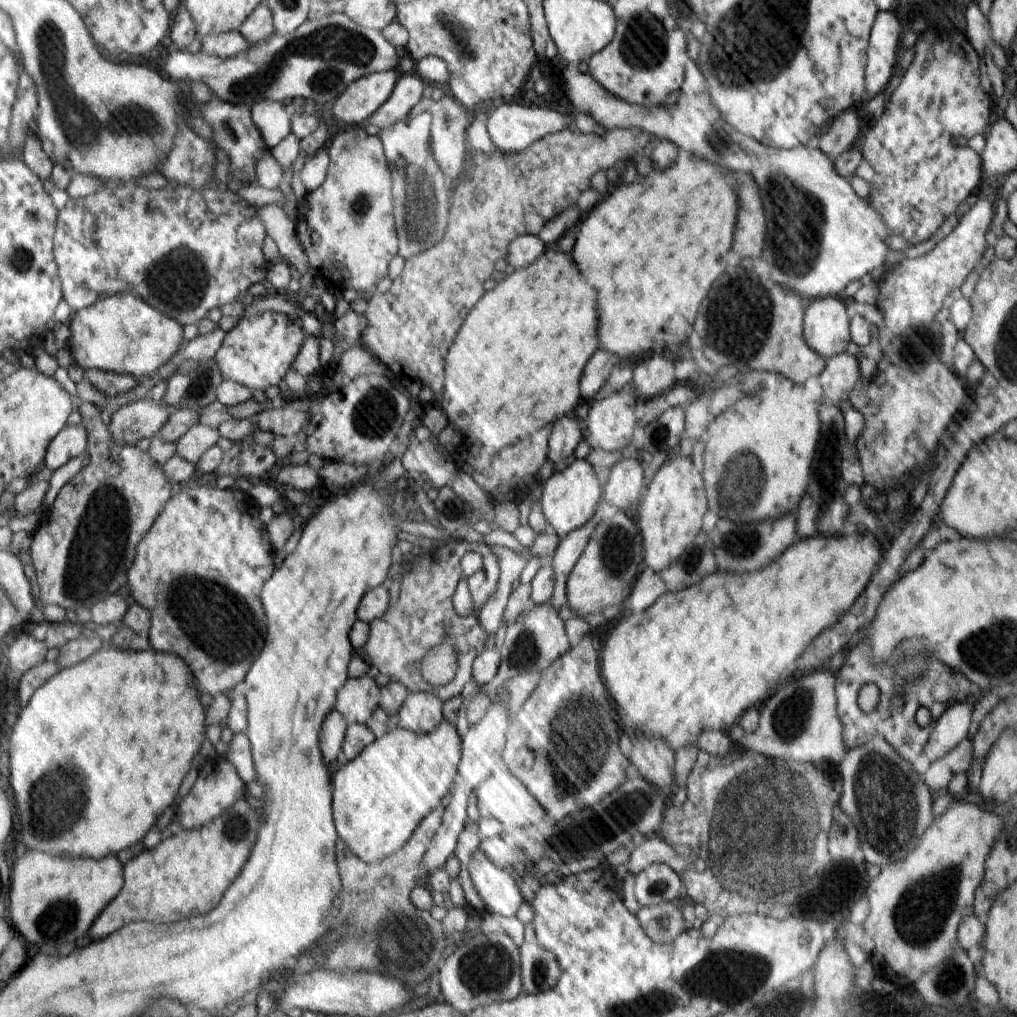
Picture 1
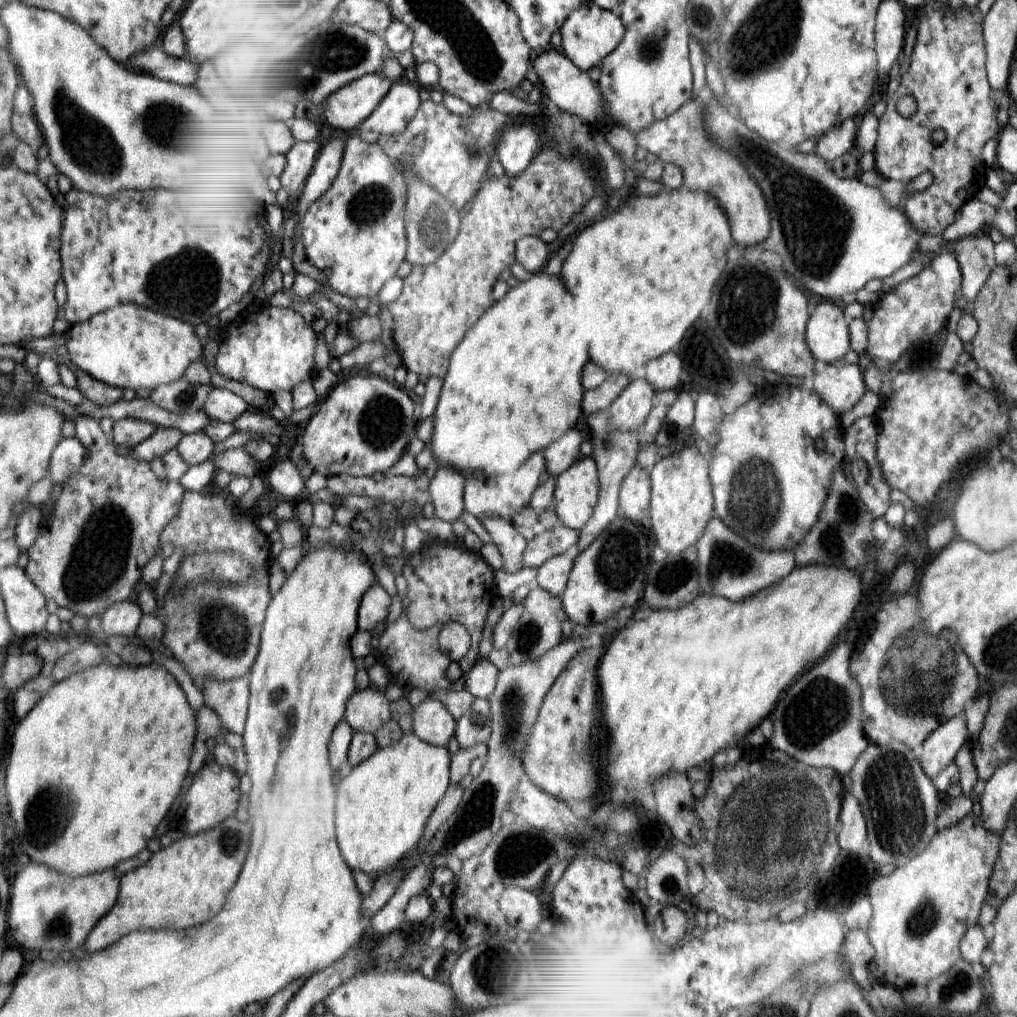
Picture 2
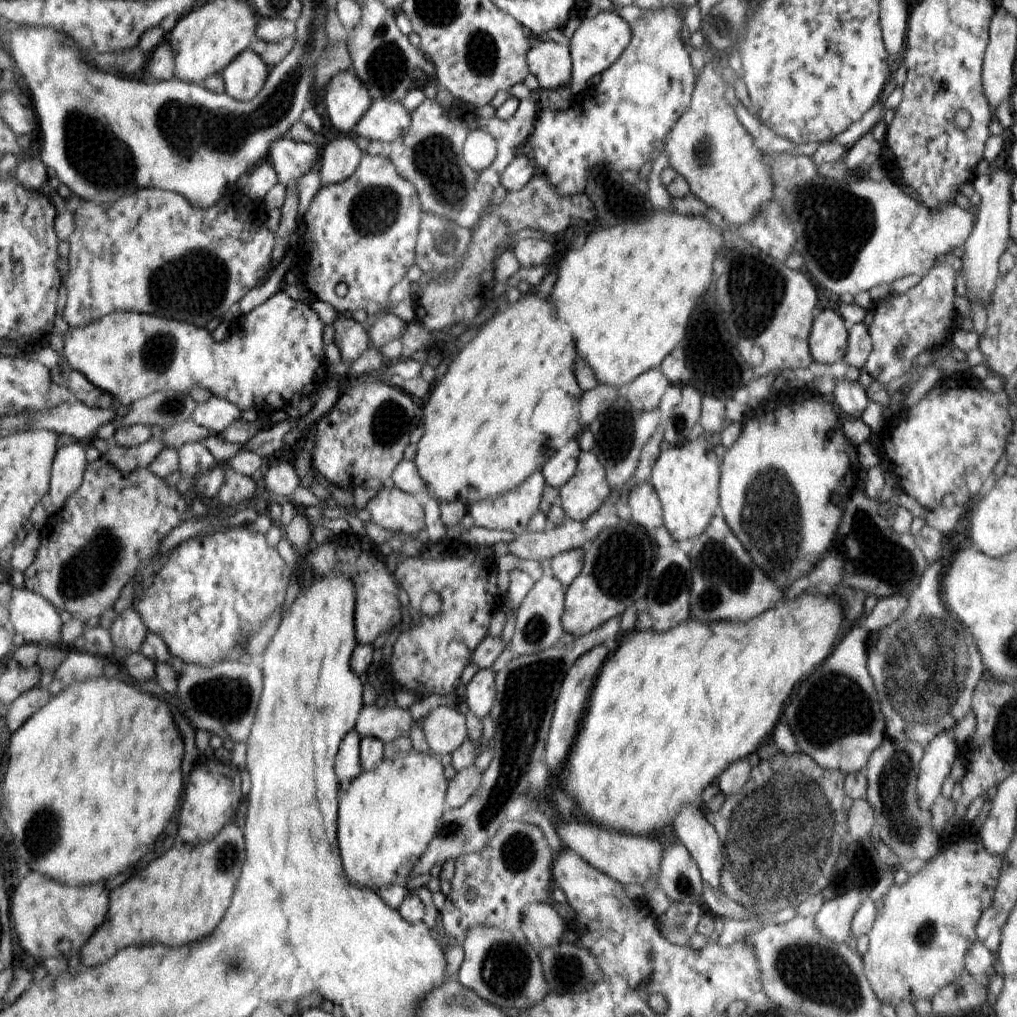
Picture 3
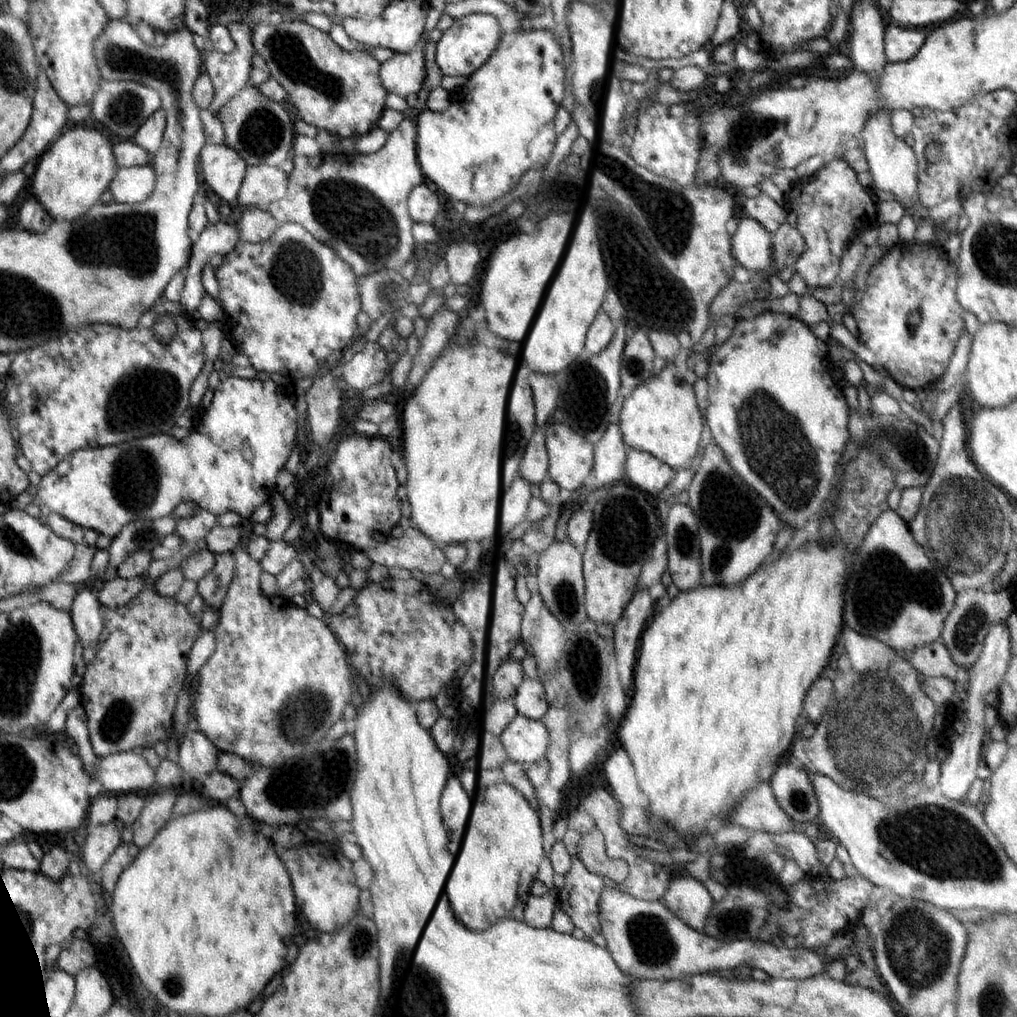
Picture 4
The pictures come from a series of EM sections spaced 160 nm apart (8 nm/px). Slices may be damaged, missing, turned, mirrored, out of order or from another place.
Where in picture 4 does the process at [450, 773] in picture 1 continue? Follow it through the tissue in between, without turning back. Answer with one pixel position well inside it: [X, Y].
[489, 847]

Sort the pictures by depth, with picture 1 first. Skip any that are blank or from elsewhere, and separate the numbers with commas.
1, 2, 3, 4

